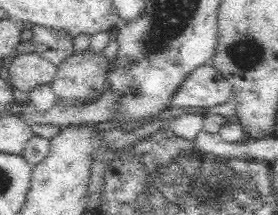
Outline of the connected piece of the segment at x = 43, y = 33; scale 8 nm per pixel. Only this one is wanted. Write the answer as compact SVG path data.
M33 26L31 30L32 39L29 41L29 49L57 68L77 52L73 49L73 41L55 29Z

